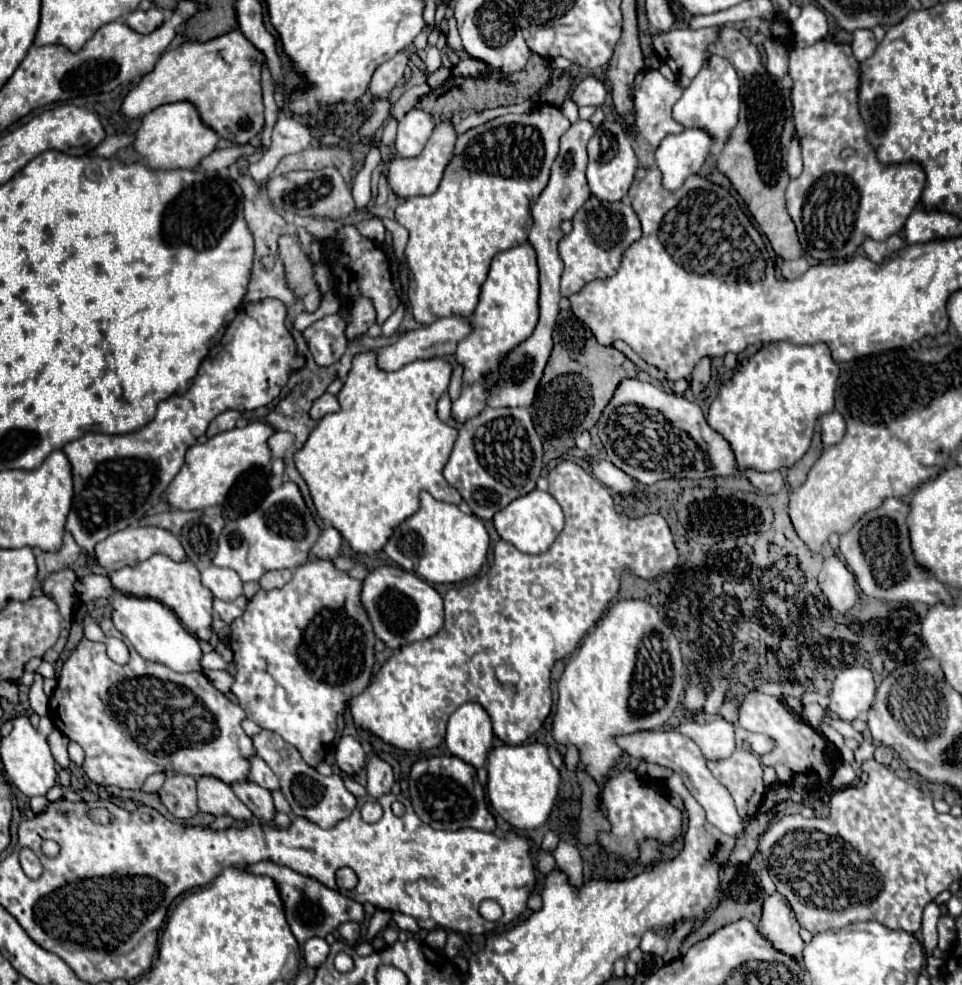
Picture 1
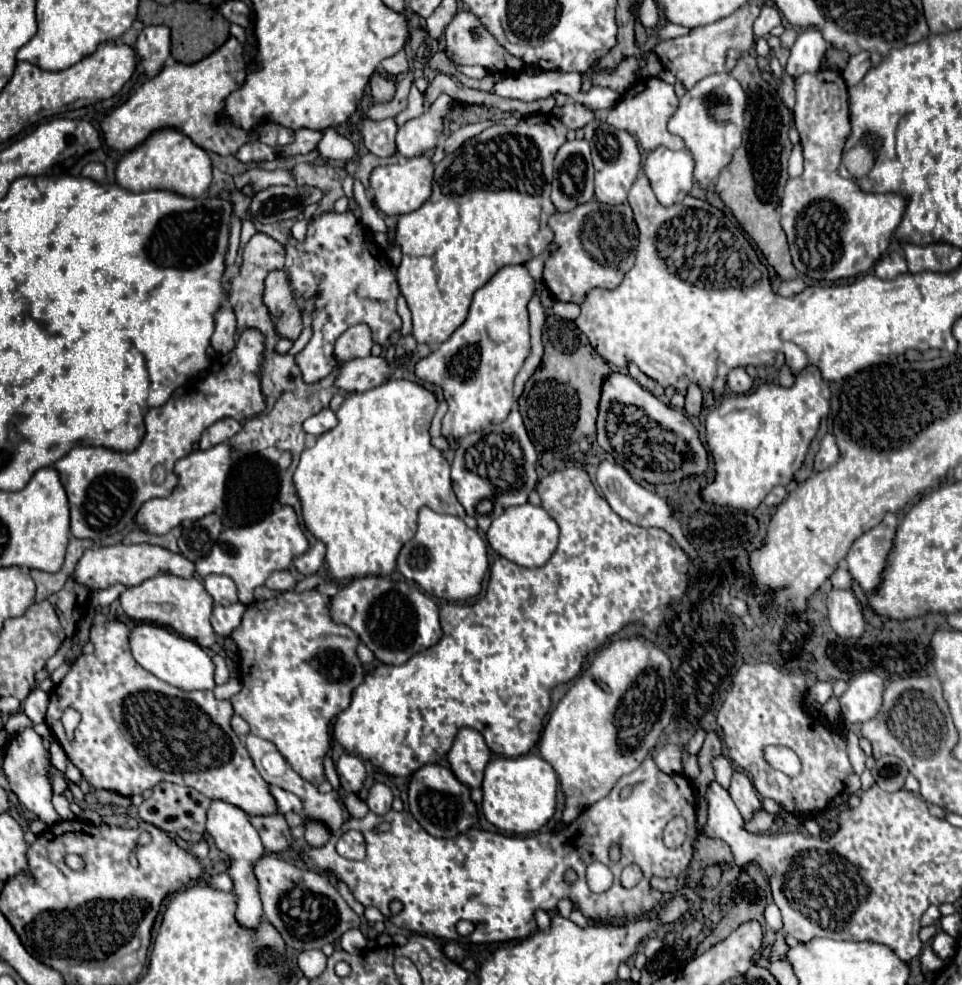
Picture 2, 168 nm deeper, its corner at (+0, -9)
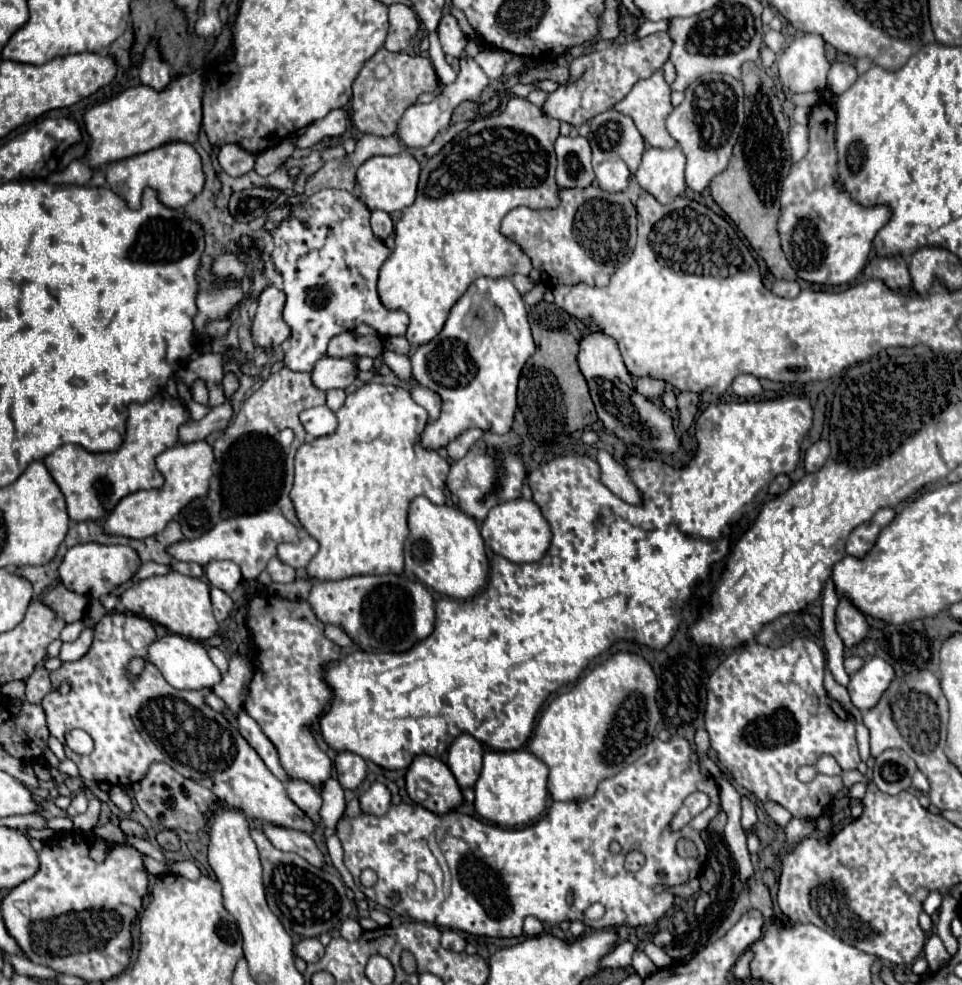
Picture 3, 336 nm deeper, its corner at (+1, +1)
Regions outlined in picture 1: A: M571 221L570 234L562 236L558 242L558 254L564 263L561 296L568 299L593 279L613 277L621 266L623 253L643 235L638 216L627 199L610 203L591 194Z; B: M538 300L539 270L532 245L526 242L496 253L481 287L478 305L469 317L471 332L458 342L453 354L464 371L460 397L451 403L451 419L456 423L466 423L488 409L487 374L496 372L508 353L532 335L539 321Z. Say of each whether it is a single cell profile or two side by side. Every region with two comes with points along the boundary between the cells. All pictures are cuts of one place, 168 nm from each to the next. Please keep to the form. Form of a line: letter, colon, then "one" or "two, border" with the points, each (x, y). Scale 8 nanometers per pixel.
A: one
B: one

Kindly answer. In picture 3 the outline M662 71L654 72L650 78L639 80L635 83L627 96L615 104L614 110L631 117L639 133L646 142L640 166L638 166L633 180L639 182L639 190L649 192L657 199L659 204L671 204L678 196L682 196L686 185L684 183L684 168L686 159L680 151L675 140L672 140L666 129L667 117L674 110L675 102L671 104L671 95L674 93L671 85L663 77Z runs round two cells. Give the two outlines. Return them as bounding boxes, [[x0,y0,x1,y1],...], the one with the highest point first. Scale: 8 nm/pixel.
[[614,71,676,149],[633,145,686,204]]

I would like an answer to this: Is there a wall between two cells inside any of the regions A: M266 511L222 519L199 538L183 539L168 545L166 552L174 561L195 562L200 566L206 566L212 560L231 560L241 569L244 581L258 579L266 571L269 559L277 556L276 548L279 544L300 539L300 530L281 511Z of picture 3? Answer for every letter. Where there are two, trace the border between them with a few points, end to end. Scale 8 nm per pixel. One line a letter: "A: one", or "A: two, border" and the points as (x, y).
A: one

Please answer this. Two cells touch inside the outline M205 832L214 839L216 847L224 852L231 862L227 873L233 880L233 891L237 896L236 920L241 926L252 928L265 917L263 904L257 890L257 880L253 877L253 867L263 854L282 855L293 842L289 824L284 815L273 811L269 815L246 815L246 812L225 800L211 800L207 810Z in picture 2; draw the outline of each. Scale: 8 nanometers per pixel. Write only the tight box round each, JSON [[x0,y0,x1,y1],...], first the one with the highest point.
[[205,799,265,928],[248,811,293,855]]

